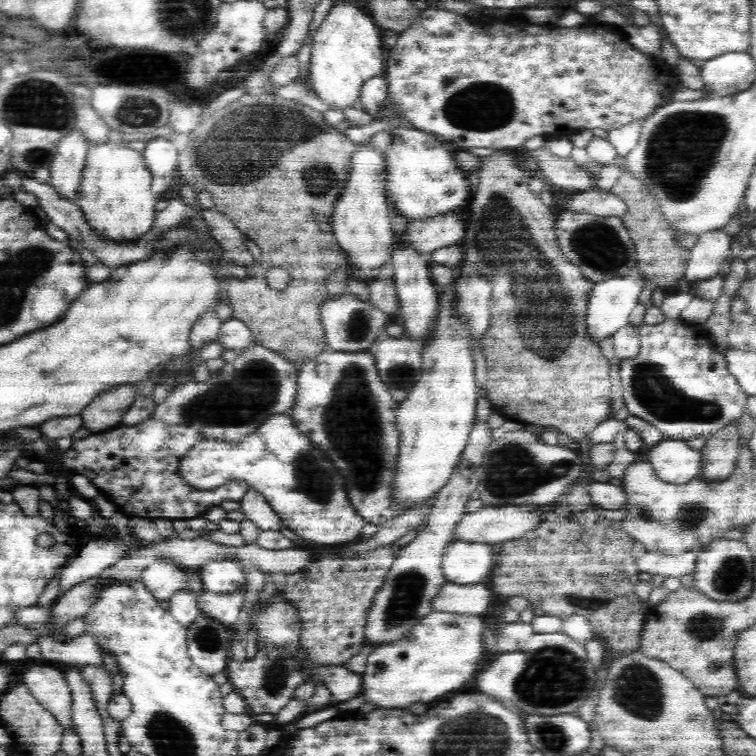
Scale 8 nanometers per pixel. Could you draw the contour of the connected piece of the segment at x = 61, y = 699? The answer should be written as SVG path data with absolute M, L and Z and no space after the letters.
M29 667L22 674L22 680L44 708L48 709L65 728L73 728L73 692L67 683L62 667Z

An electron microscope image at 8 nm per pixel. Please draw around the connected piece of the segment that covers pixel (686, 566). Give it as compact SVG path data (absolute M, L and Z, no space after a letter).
M646 551L636 558L639 572L649 572L660 576L682 576L694 570L694 554L684 552L680 556L666 556L660 551Z

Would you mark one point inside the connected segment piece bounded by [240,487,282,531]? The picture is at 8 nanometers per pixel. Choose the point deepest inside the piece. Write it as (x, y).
(254, 506)

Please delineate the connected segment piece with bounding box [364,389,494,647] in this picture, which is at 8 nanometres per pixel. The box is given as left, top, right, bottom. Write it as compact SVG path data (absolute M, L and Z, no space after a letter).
M479 389L476 420L474 420L466 449L461 454L460 462L453 470L451 479L447 480L439 490L424 528L395 555L391 569L373 596L364 626L366 644L382 647L394 644L396 640L403 640L424 616L433 611L434 596L437 596L447 583L446 576L442 573L442 558L445 556L446 548L455 541L454 528L457 528L460 519L467 514L465 508L470 500L470 494L477 488L474 486L472 476L478 475L486 451L494 439L487 423L493 409L488 400L488 392L485 393Z

